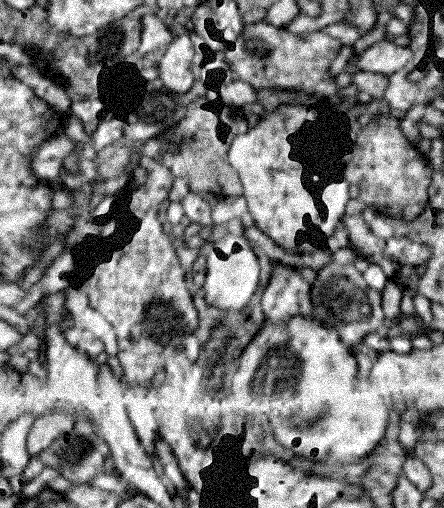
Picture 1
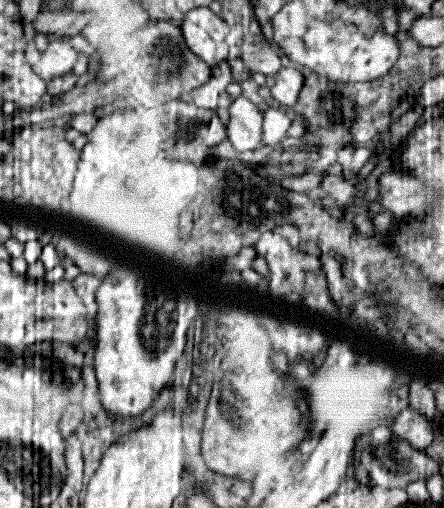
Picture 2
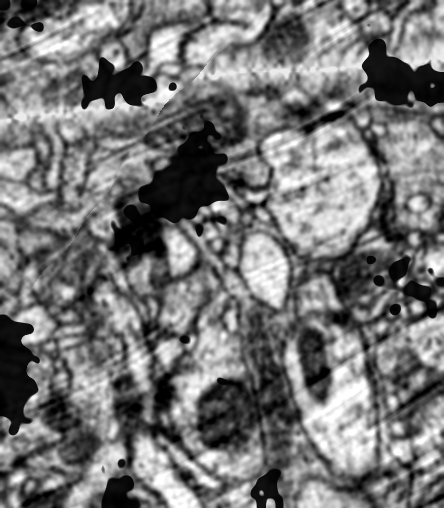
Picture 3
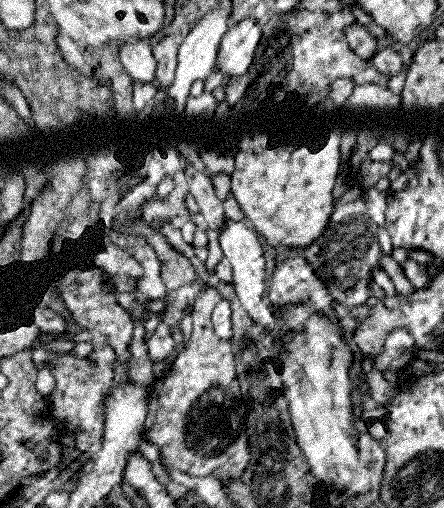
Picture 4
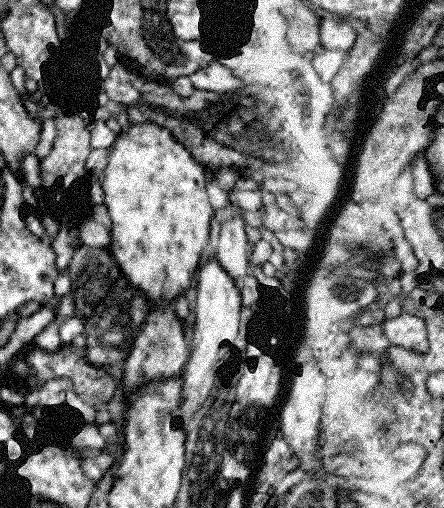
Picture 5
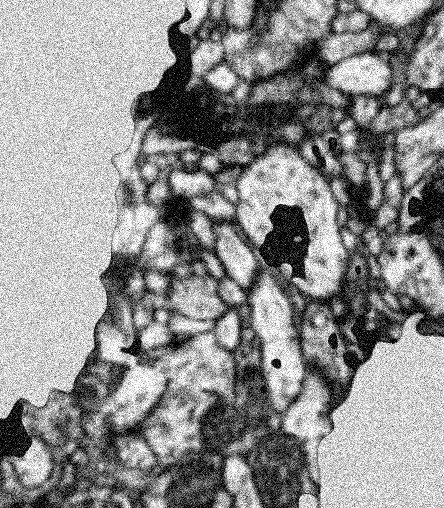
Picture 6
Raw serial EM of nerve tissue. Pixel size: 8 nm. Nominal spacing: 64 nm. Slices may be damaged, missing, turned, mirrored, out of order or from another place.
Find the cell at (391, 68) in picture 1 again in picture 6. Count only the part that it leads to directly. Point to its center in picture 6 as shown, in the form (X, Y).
(366, 74)

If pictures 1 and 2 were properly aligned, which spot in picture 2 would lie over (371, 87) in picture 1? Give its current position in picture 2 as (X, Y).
(57, 84)

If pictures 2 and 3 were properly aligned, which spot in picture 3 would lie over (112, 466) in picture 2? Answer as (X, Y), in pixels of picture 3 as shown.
(365, 503)

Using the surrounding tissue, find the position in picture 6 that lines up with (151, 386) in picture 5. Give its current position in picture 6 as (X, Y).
(322, 357)

